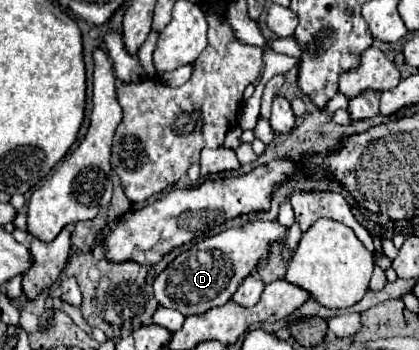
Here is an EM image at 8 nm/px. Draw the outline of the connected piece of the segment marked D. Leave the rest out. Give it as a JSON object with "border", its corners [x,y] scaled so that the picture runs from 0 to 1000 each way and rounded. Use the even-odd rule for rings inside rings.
{"border":[[[606,631],[573,654],[544,654],[468,694],[453,717],[430,723],[368,803],[368,843],[387,877],[430,889],[434,900],[477,900],[492,883],[535,871],[554,854],[568,803],[611,769],[625,734],[640,734],[640,694],[678,694],[683,654],[663,631]]]}

